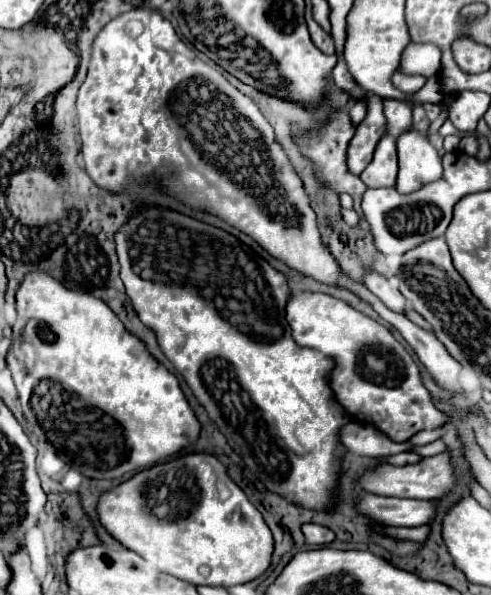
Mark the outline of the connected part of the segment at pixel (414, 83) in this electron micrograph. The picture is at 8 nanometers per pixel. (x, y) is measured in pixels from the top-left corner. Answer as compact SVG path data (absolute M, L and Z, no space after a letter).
M396 69L394 75L392 75L392 83L404 93L414 93L426 83L426 77L422 77L422 75L406 75L400 69Z

